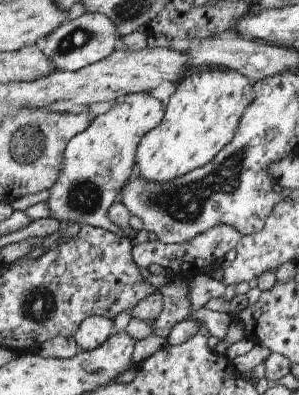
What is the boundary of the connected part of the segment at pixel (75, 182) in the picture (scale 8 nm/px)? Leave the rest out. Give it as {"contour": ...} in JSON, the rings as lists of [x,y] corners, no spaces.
{"contour":[[[131,93],[122,101],[115,101],[108,112],[95,117],[91,124],[67,143],[64,150],[64,167],[60,170],[57,182],[50,188],[48,203],[52,218],[57,218],[63,226],[68,220],[80,225],[91,225],[107,230],[117,230],[109,220],[107,209],[116,201],[121,187],[129,180],[133,165],[136,164],[136,152],[143,136],[153,130],[163,120],[164,104],[149,93]]]}

